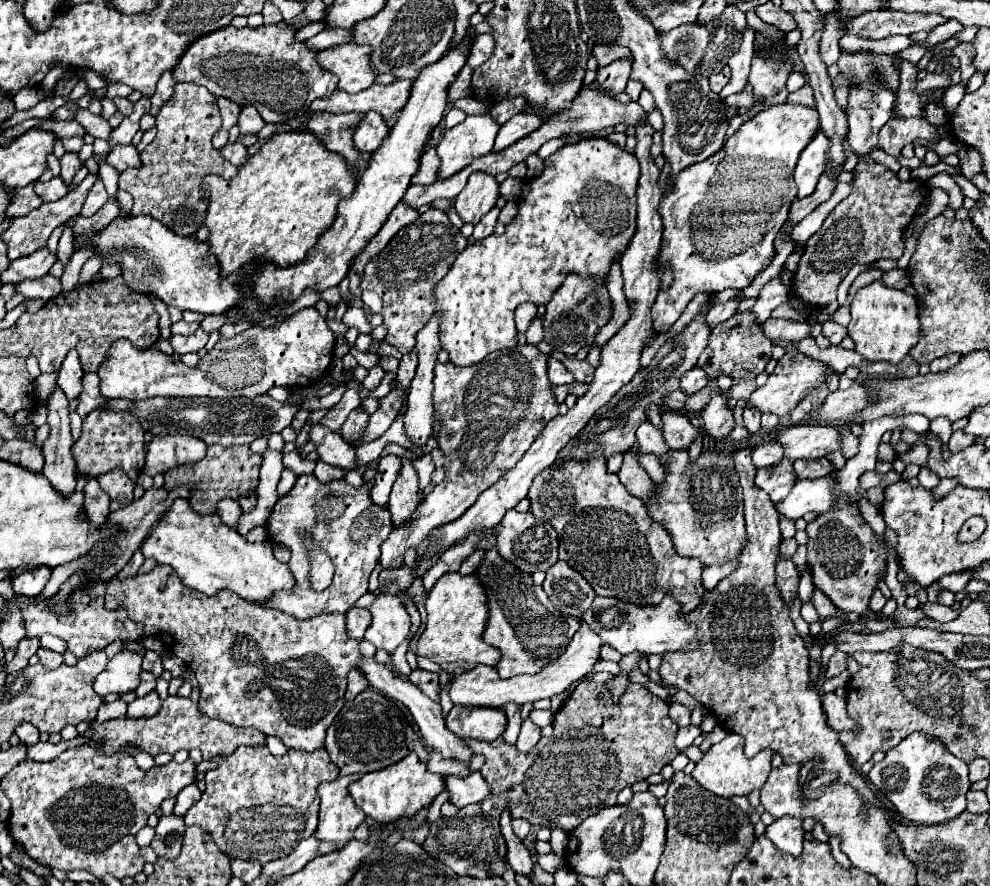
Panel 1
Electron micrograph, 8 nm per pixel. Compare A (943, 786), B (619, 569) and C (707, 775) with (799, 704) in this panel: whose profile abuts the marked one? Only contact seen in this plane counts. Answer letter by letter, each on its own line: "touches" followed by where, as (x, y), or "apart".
A: touches (871, 786)
B: touches (697, 606)
C: touches (744, 745)

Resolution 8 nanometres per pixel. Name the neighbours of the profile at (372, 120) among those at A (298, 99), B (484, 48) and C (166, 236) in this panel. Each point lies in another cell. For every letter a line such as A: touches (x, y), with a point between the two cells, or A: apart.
A: apart
B: apart
C: touches (381, 141)

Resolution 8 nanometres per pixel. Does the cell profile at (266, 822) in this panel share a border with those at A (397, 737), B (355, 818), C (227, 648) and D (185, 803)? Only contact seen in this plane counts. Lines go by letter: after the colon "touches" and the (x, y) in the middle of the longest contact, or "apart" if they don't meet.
A: touches (332, 761)
B: touches (319, 801)
C: touches (306, 751)
D: touches (193, 805)

